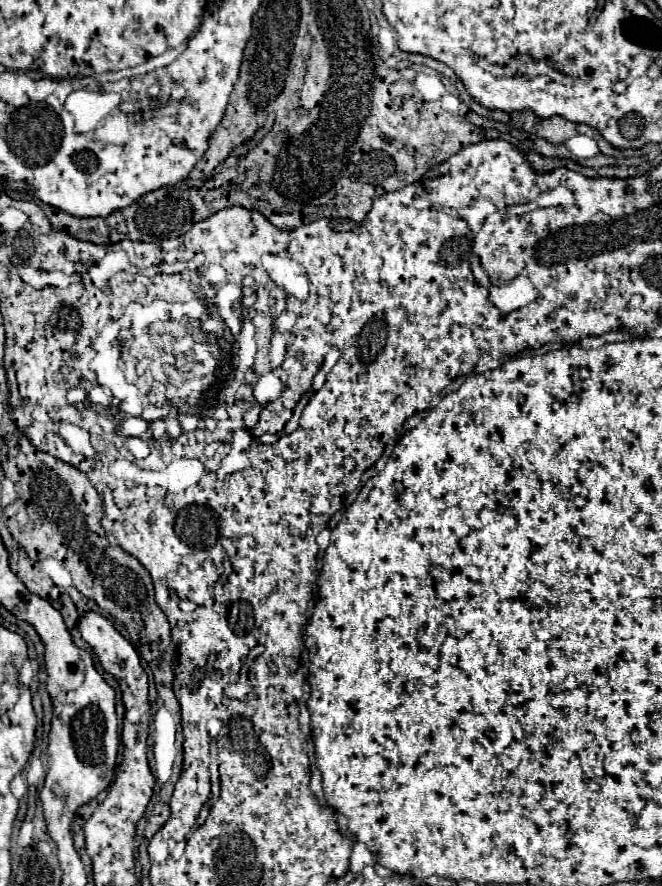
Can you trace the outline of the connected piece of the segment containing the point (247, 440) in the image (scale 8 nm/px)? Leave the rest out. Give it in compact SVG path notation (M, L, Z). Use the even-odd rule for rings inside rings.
M236 430L232 434L232 453L247 451L253 442L253 437L243 430Z

